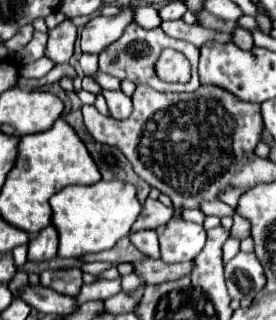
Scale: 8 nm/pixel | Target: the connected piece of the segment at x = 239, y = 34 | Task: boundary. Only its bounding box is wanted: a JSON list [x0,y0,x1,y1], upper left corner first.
[234,27,254,49]

